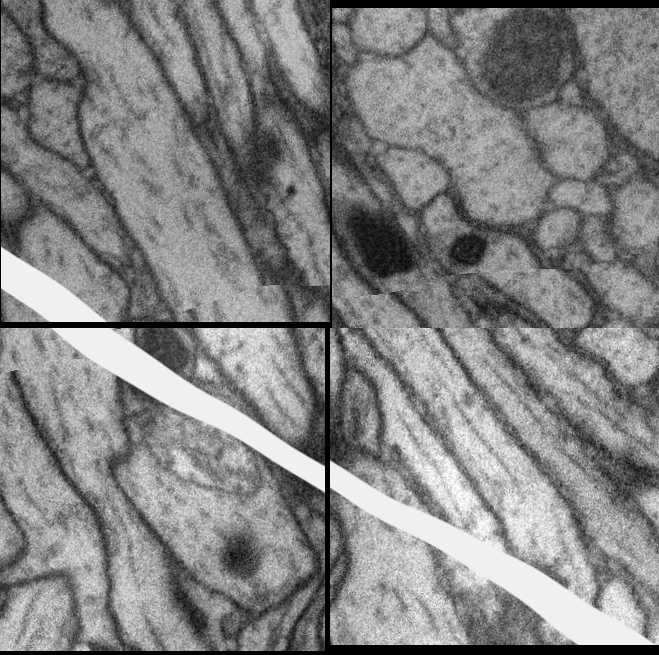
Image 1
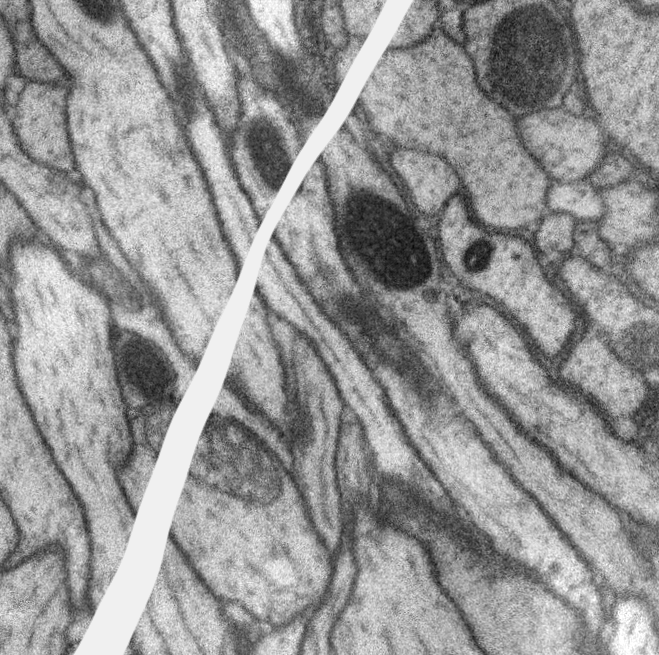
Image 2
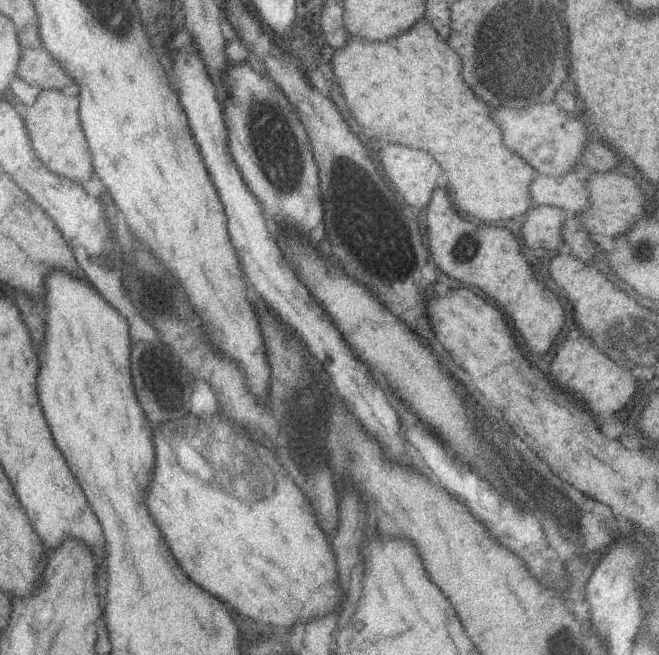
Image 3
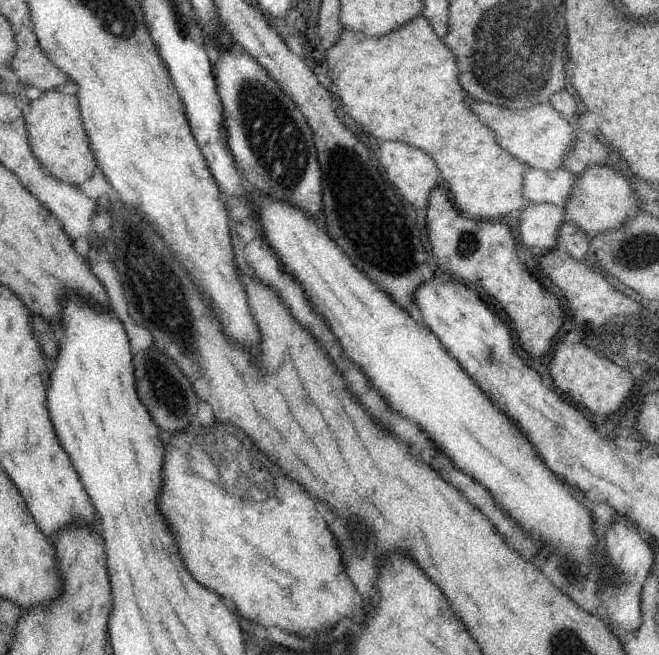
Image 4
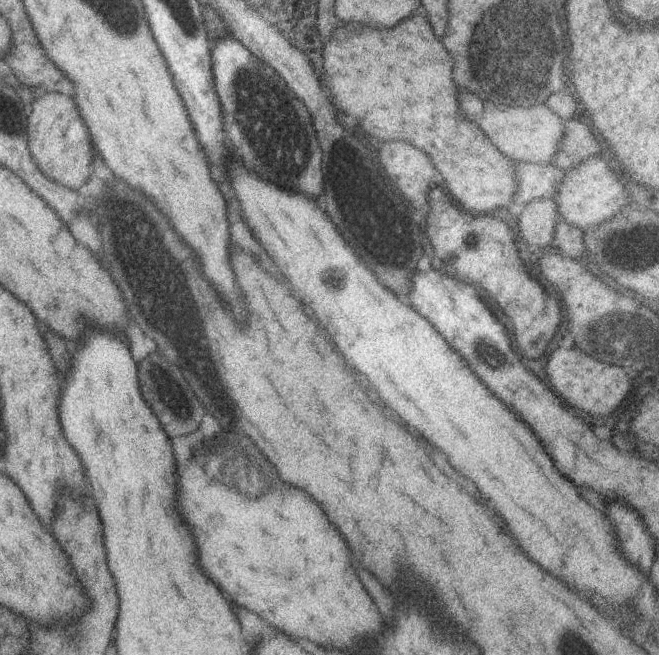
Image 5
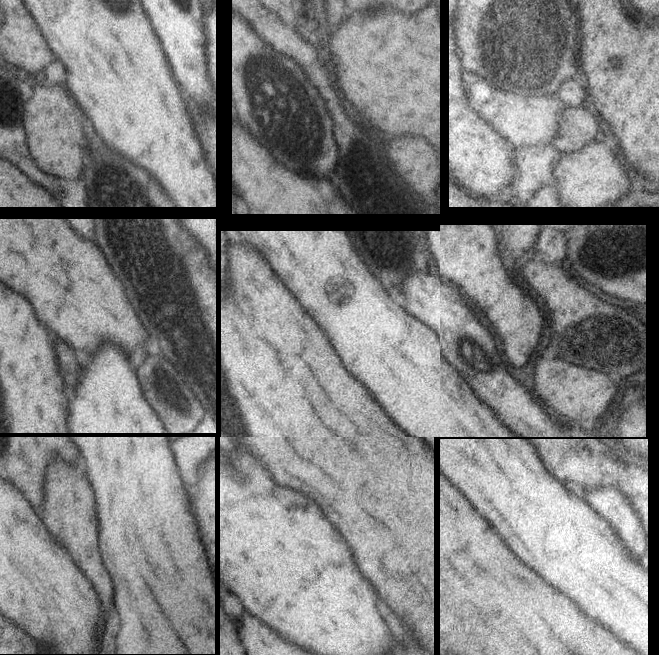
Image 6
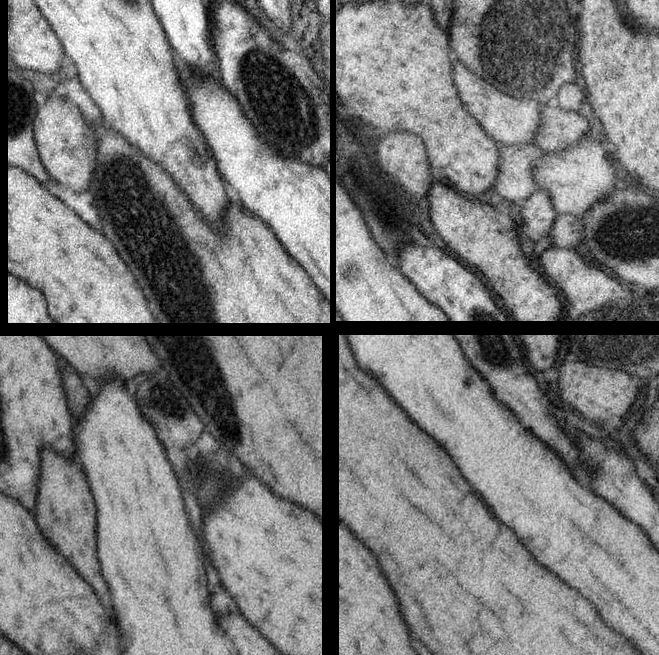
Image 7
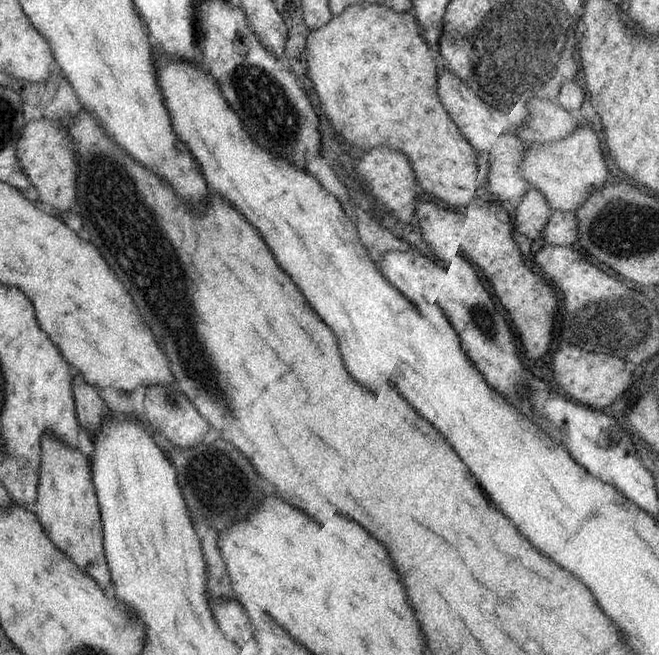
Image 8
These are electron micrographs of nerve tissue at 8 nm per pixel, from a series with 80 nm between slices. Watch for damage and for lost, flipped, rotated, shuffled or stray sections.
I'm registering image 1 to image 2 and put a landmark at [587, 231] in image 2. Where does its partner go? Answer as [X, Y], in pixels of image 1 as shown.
[584, 225]

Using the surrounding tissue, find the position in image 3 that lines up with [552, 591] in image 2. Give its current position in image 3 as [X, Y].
[529, 580]

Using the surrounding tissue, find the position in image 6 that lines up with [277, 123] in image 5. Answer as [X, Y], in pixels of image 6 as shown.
[289, 118]

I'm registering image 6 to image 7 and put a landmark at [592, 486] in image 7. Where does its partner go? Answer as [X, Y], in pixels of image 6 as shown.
[572, 481]

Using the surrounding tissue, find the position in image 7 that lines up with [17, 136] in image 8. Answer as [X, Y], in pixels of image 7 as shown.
[29, 122]

